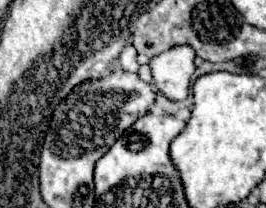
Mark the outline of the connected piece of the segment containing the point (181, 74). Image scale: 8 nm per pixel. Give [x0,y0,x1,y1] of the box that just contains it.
[150,46,194,100]

